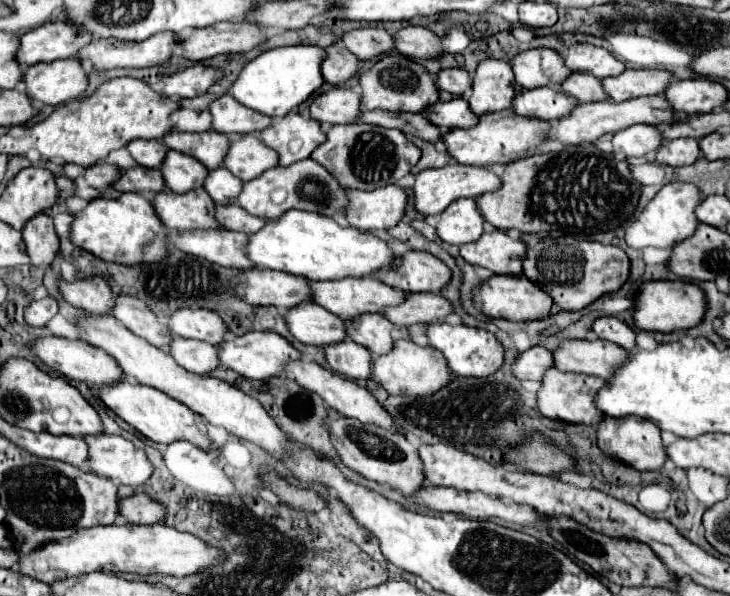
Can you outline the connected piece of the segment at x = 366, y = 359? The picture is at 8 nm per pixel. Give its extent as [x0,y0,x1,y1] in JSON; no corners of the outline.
[325,338,371,380]

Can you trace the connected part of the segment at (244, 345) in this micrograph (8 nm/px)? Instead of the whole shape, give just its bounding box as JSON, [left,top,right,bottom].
[219,332,301,380]

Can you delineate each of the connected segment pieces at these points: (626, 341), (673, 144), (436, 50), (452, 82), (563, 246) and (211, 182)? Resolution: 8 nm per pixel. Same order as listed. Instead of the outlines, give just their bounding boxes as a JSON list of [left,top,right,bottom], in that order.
[[593,316,637,350],[655,138,701,166],[395,26,445,60],[437,68,471,96],[523,236,629,310],[203,166,243,204]]

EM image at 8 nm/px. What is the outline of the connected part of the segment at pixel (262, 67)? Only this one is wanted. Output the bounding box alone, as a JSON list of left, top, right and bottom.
[231,46,325,116]

